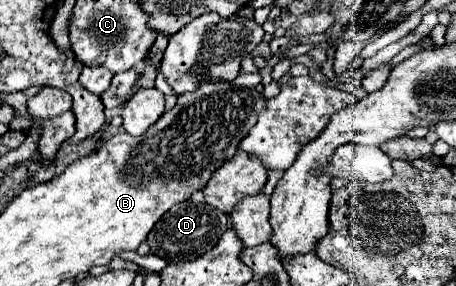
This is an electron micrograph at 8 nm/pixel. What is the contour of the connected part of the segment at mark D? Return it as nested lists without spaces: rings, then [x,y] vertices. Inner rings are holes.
[[[187,199],[183,203],[173,205],[169,209],[169,213],[165,213],[165,217],[161,217],[161,221],[157,221],[157,225],[149,233],[147,245],[151,247],[153,255],[165,259],[167,263],[193,261],[217,245],[219,237],[227,231],[227,221],[229,219],[225,213],[213,209],[205,201]]]

